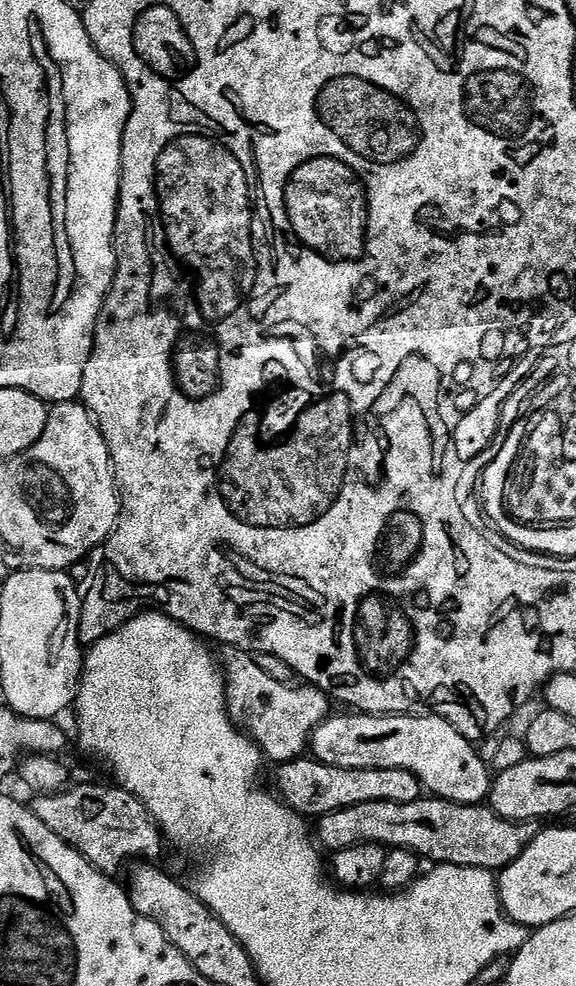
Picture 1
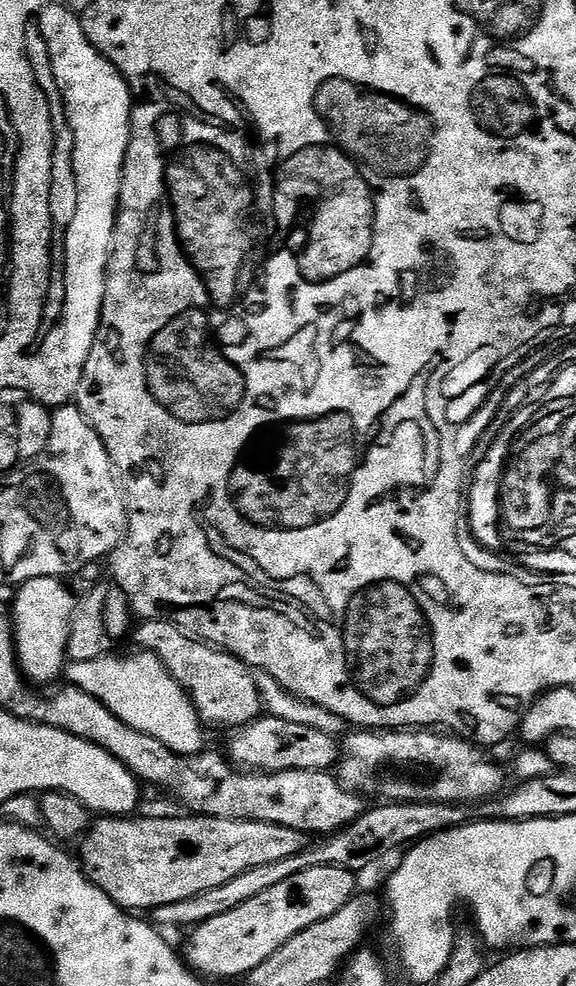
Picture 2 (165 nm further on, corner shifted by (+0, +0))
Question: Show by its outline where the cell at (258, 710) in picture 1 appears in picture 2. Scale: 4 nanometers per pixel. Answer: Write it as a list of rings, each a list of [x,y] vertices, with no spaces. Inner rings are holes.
[[[168,620],[137,623],[134,636],[135,634],[135,647],[146,652],[155,652],[166,670],[185,688],[196,707],[196,713],[205,725],[221,724],[224,728],[239,730],[260,719],[265,708],[260,701],[260,688],[255,680],[257,677],[253,669],[243,664],[237,656],[188,635]]]

